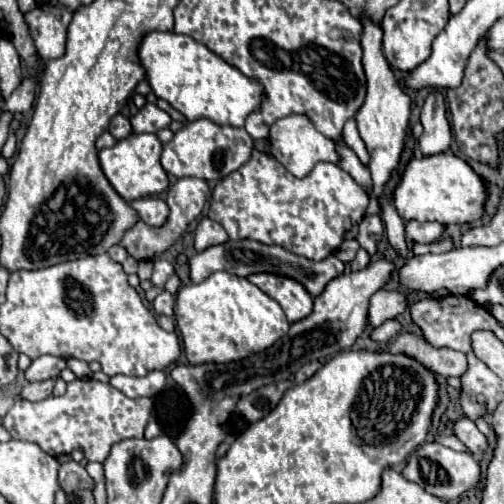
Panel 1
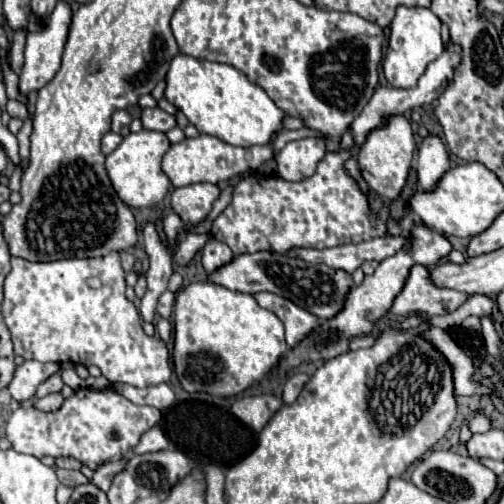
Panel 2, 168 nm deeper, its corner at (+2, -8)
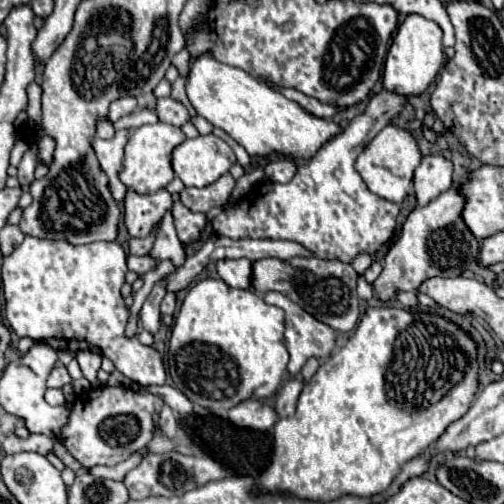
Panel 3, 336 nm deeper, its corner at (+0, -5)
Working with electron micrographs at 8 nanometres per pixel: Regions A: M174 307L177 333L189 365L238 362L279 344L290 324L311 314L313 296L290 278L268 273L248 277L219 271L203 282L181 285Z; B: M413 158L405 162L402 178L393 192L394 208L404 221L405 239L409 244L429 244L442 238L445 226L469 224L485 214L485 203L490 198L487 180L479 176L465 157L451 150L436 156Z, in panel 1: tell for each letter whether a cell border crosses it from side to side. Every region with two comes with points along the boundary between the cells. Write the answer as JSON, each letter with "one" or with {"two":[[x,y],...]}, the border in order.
{"A":{"two":[[248,277],[252,283],[278,304],[284,312],[289,325]]},"B":{"two":[[406,221],[408,219],[419,221],[433,220],[445,225]]}}

